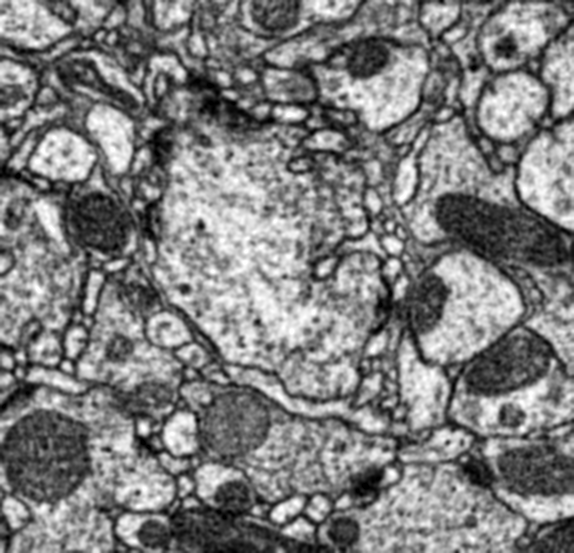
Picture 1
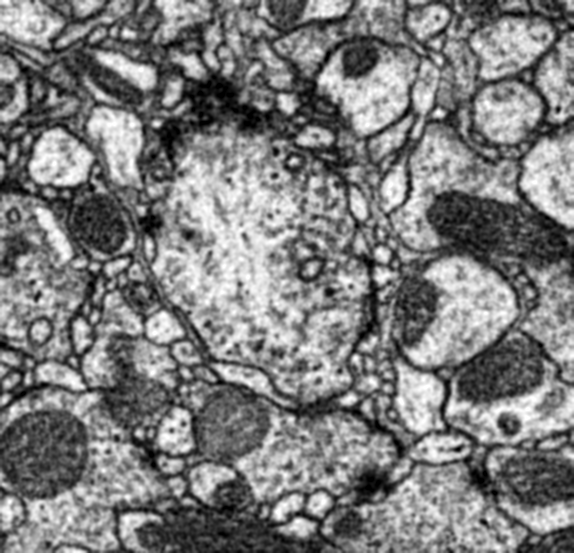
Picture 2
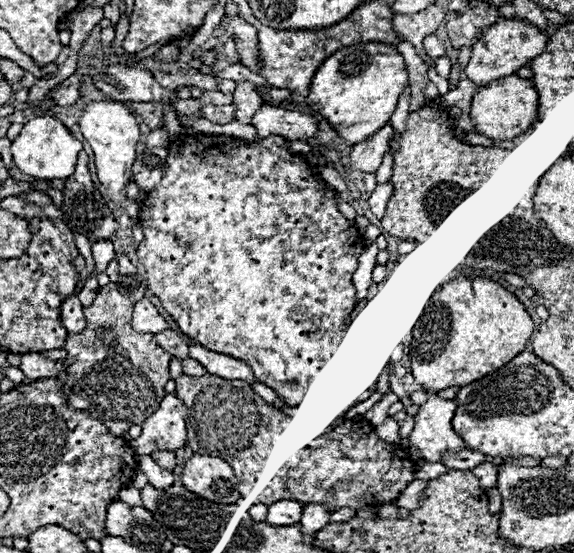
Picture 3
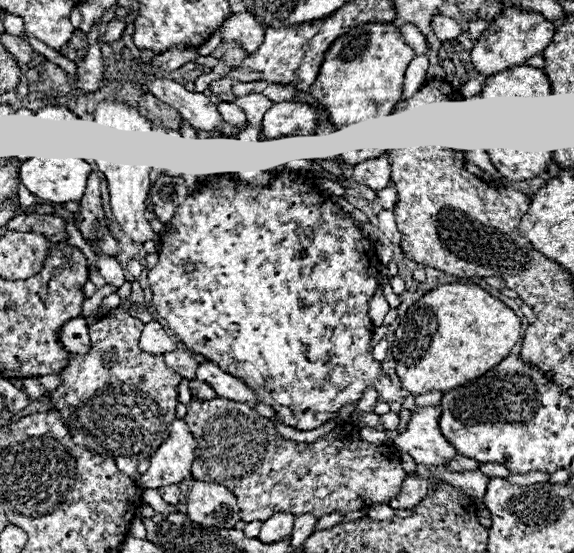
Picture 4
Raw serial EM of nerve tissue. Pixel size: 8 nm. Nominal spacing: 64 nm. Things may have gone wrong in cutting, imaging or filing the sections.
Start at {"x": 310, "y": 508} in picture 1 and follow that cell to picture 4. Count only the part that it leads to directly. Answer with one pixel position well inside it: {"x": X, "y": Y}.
{"x": 306, "y": 525}

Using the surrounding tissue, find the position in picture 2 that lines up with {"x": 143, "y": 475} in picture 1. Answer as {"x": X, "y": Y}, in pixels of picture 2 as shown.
{"x": 140, "y": 475}

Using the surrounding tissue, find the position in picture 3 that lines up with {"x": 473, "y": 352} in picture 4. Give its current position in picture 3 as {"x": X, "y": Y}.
{"x": 487, "y": 352}

